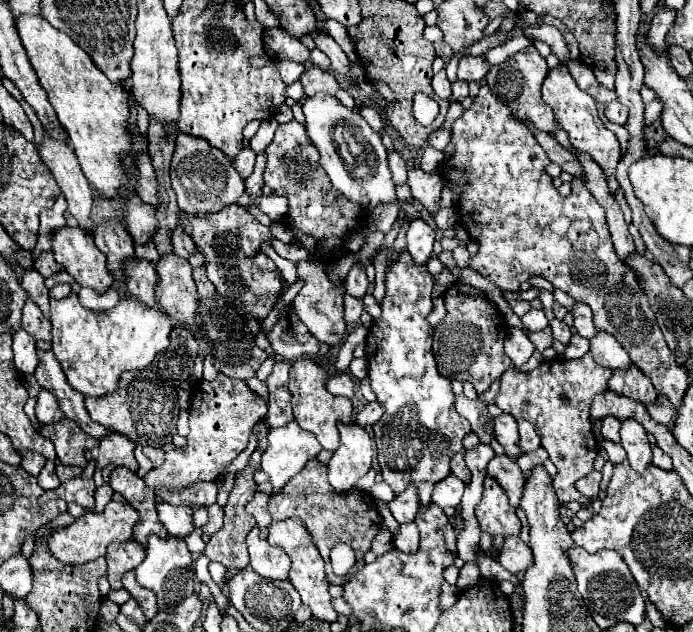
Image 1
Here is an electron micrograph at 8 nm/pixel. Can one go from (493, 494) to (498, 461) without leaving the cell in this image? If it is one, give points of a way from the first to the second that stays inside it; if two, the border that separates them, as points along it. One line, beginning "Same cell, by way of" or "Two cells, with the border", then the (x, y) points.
Two cells, with the border (486, 476), (491, 476), (493, 480), (496, 480), (496, 483), (507, 493), (510, 505), (516, 509)

